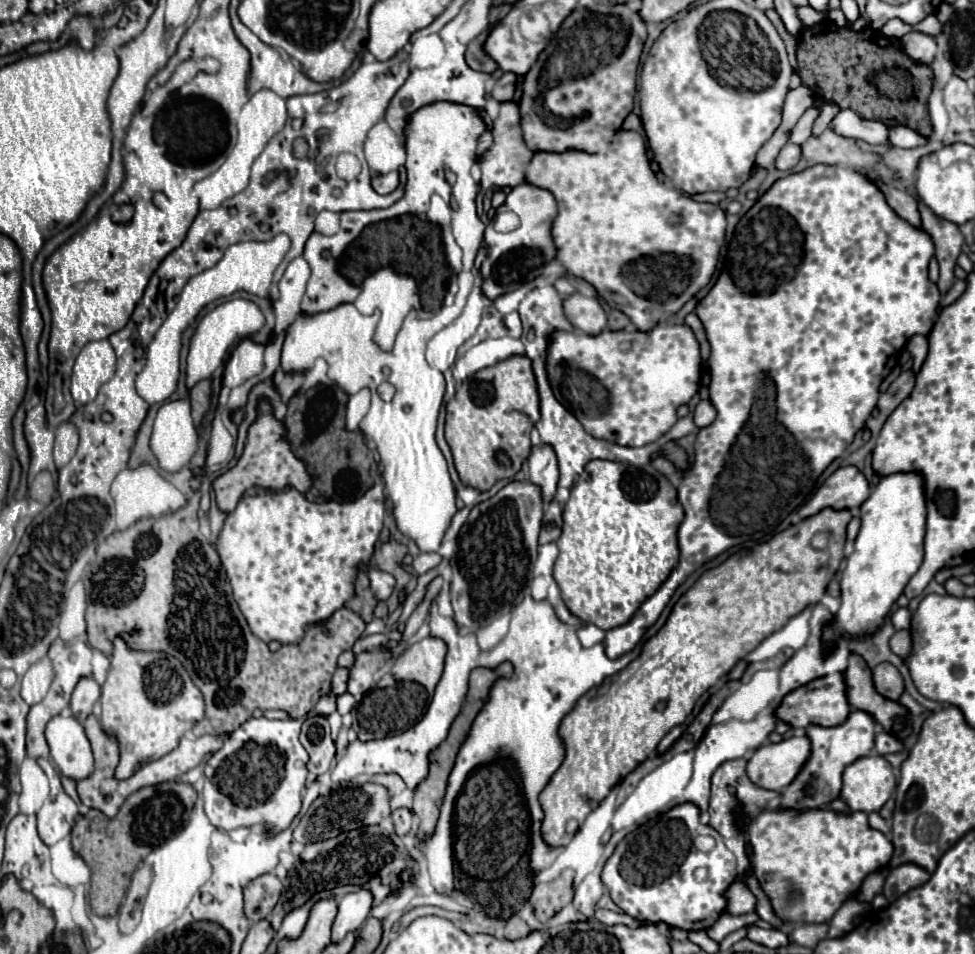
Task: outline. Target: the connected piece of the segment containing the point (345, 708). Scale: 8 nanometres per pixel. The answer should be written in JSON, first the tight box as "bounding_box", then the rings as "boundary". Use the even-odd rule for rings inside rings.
{"bounding_box":[336,693,356,715],"boundary":[[[342,693],[342,695],[338,695],[338,699],[336,699],[336,707],[338,707],[336,711],[338,711],[340,715],[350,713],[354,705],[356,705],[356,699],[354,699],[350,693]]]}

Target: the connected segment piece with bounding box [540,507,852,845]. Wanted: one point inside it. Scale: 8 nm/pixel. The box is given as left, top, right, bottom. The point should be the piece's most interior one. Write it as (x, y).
(731, 608)

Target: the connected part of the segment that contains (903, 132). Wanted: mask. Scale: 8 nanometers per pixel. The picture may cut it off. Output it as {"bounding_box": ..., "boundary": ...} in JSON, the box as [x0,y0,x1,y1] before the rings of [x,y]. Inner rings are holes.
{"bounding_box":[890,127,928,147],"boundary":[[[892,127],[890,129],[890,145],[894,145],[894,147],[920,147],[926,143],[928,143],[928,139],[910,127]]]}

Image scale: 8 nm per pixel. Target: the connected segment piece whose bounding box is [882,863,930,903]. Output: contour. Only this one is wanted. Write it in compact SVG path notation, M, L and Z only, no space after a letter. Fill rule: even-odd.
M904 863L898 867L892 867L886 875L886 883L884 883L884 897L892 903L896 901L900 895L904 895L906 891L924 885L930 879L930 873L914 863Z

